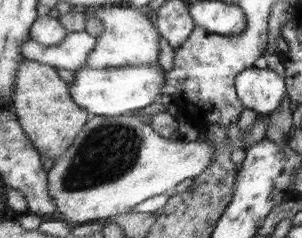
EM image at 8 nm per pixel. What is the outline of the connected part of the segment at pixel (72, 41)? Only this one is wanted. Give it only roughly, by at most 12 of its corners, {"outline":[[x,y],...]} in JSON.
{"outline":[[85,30],[68,33],[56,46],[29,37],[25,59],[55,68],[84,68],[98,39]]}

